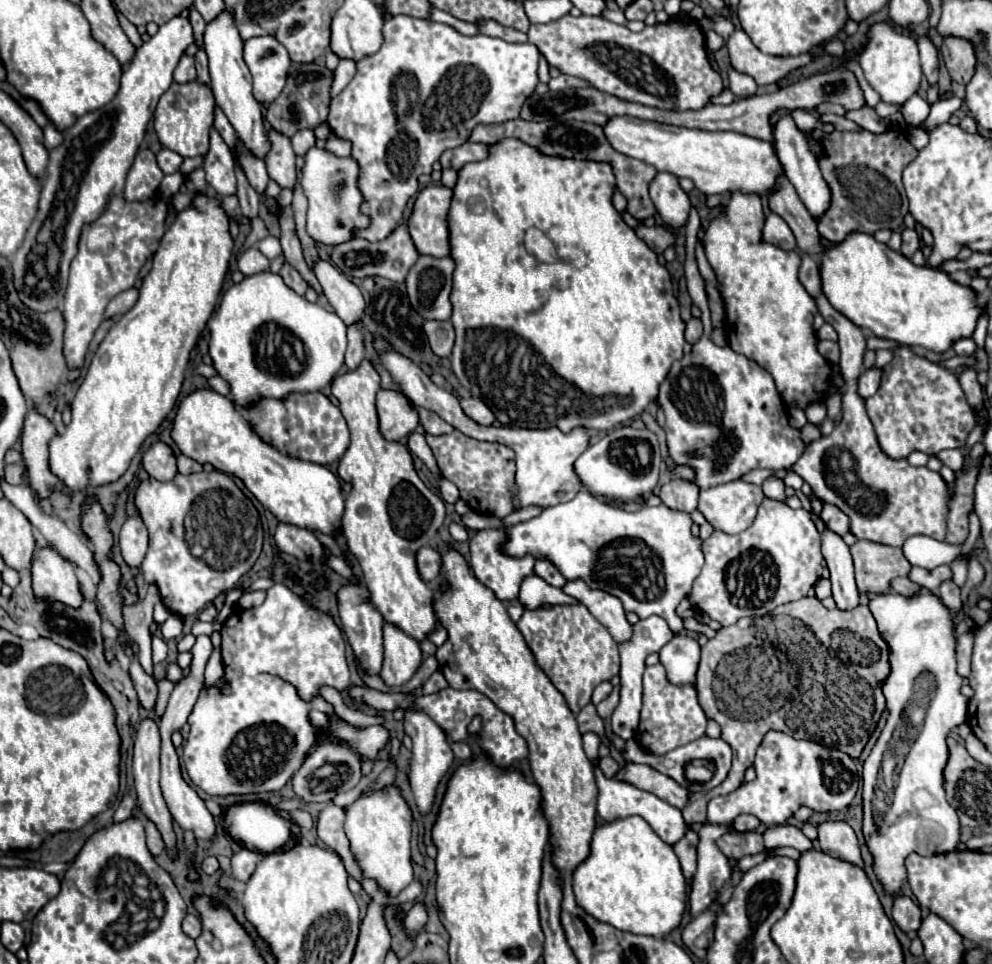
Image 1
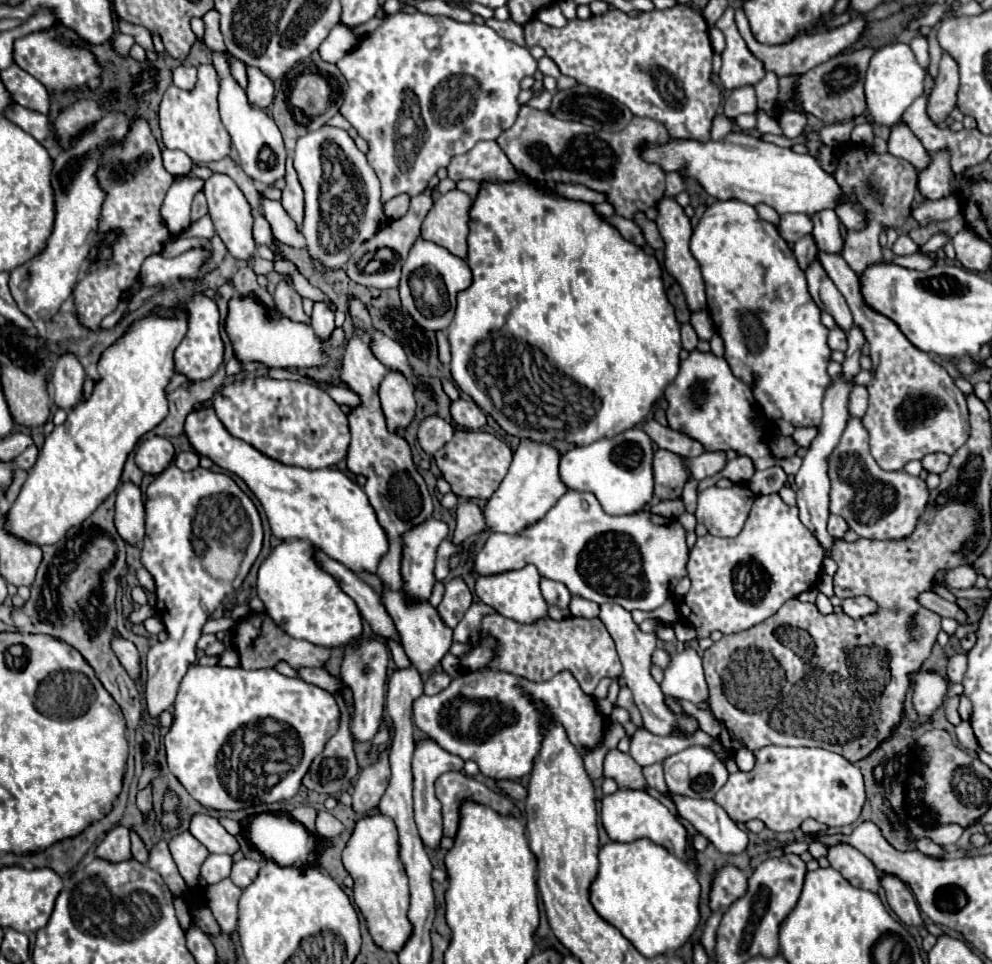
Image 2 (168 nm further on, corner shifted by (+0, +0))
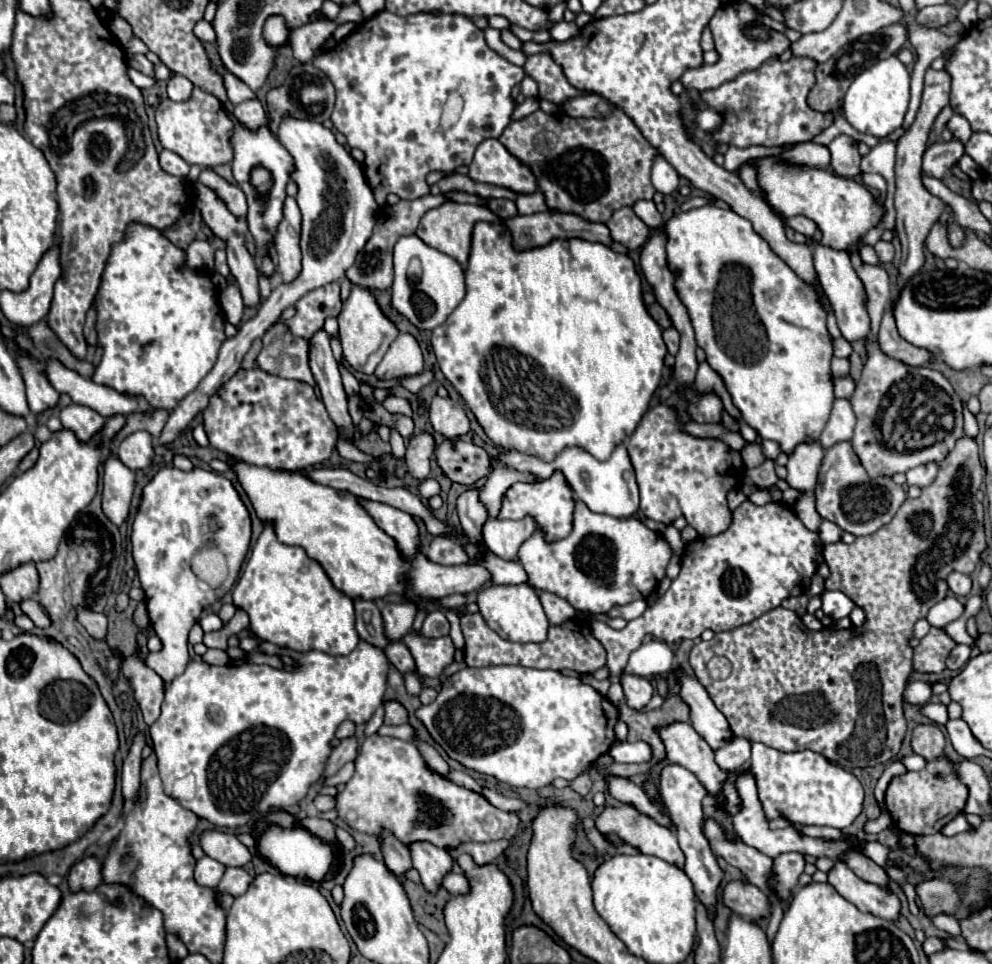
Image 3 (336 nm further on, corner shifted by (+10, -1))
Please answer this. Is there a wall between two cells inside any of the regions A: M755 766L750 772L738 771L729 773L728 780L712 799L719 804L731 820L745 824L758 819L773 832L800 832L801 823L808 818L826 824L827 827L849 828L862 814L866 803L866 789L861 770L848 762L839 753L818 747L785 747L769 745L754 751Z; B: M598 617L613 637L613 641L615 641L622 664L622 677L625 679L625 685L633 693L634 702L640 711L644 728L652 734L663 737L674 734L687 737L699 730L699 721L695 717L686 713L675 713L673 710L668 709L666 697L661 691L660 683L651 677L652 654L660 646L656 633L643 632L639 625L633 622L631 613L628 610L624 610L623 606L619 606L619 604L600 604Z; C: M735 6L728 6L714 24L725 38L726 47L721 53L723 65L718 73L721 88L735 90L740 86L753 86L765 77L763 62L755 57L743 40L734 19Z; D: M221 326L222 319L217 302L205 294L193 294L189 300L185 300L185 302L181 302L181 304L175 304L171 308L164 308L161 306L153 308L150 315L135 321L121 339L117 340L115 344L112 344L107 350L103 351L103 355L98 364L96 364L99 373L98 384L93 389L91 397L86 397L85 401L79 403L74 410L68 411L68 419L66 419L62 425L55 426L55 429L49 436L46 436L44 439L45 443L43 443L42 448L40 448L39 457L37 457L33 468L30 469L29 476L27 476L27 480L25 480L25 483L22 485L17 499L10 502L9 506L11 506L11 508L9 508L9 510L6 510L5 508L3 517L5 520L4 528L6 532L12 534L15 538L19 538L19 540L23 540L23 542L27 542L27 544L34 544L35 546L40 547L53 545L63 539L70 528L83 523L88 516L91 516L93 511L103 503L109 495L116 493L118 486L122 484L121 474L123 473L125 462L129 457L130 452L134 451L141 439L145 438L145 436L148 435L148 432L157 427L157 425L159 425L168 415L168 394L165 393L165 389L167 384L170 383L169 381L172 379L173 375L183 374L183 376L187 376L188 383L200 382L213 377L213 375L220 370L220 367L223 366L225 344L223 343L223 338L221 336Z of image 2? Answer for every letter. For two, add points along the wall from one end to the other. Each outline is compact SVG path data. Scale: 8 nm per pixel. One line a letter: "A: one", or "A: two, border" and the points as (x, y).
A: one
B: one
C: one
D: two, border (150, 315), (173, 317), (181, 312), (186, 319), (186, 332), (172, 353), (176, 373)

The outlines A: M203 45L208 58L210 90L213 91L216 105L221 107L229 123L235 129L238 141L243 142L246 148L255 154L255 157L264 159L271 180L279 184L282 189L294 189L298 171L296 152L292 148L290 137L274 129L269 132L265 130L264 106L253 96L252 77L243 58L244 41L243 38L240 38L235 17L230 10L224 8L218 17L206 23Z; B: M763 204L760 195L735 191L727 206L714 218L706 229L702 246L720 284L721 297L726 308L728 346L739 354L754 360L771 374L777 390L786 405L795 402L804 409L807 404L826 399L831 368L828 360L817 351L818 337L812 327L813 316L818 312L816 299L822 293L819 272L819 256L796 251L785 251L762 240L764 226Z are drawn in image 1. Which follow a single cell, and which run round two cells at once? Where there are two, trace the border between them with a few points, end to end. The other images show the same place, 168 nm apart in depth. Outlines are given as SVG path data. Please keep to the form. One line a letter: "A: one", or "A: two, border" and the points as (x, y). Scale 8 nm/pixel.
A: two, border (268, 132), (269, 148), (265, 158)
B: two, border (801, 254), (797, 277), (802, 287), (815, 299)

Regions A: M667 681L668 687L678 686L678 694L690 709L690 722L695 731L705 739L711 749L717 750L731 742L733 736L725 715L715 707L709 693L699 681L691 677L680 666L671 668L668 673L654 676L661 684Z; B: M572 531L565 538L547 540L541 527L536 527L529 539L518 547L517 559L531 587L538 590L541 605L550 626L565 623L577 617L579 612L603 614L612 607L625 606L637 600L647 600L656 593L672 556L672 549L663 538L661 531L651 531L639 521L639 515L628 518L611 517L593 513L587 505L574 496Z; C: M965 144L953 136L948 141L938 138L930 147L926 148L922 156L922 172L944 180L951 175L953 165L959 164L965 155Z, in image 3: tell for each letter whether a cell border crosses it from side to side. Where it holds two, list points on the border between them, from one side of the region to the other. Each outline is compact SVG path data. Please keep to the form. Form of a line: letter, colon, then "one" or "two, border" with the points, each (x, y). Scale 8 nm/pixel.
A: one
B: two, border (538, 590), (546, 590), (558, 594), (578, 612)
C: one

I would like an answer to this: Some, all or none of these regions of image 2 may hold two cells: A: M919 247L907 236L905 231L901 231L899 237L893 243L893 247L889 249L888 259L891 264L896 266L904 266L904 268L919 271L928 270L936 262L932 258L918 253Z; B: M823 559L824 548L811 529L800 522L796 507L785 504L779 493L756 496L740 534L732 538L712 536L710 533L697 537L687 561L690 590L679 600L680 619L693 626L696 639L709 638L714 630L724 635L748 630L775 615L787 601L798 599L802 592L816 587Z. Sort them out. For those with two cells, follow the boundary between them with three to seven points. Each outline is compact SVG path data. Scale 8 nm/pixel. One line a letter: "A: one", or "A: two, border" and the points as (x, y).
A: two, border (917, 253), (905, 255), (890, 254)
B: one

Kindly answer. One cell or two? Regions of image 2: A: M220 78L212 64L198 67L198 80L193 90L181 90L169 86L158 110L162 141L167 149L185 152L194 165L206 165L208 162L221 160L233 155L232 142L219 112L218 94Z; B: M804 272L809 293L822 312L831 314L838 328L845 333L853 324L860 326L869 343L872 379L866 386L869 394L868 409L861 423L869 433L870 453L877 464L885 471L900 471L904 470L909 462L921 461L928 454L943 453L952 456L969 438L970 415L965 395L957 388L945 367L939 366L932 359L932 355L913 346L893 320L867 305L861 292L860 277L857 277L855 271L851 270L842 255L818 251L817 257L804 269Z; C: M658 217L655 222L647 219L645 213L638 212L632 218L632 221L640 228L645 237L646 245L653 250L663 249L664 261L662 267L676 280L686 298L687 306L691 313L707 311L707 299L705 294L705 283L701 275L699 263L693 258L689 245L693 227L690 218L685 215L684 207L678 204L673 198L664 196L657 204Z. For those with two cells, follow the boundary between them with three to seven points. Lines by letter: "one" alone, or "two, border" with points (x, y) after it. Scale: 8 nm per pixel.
A: one
B: two, border (817, 257), (827, 276), (846, 302), (854, 323)
C: two, border (655, 222), (663, 243), (663, 249)

